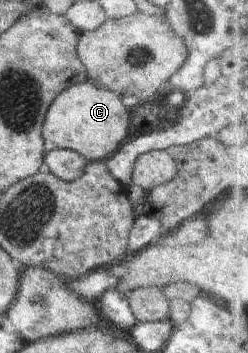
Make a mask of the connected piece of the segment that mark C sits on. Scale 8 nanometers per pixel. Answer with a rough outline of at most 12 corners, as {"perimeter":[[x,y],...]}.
{"perimeter":[[86,80],[52,101],[44,155],[105,160],[127,136],[130,109]]}

